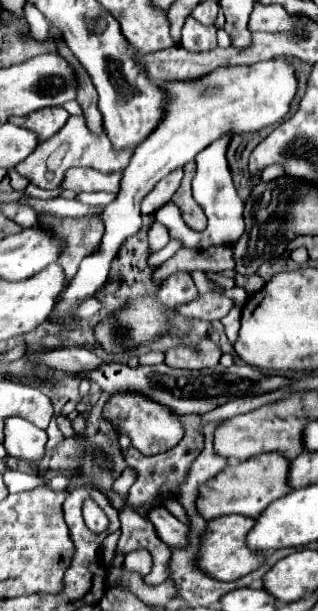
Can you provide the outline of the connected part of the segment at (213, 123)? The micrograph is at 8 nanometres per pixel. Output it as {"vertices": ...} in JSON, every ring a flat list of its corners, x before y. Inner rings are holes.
{"vertices":[[284,57,254,65,218,67,216,71,204,75,204,79,188,79,188,83,160,83,158,87,164,87,164,91,168,91,168,103,164,103,164,119,156,125,156,131,152,131,152,135,148,135,148,139,136,147,130,165,124,169,120,193,114,203,106,205,106,211,102,215,106,233,100,249,80,263,76,277,56,305,58,319,54,323,72,325,78,321,70,313,72,307,94,295,106,281,110,261,118,253,120,245,142,227,140,201,162,177,194,161,194,157,204,151,208,143,220,139,220,135,254,133,284,119,290,109,290,101,296,95,296,85,294,67]]}

